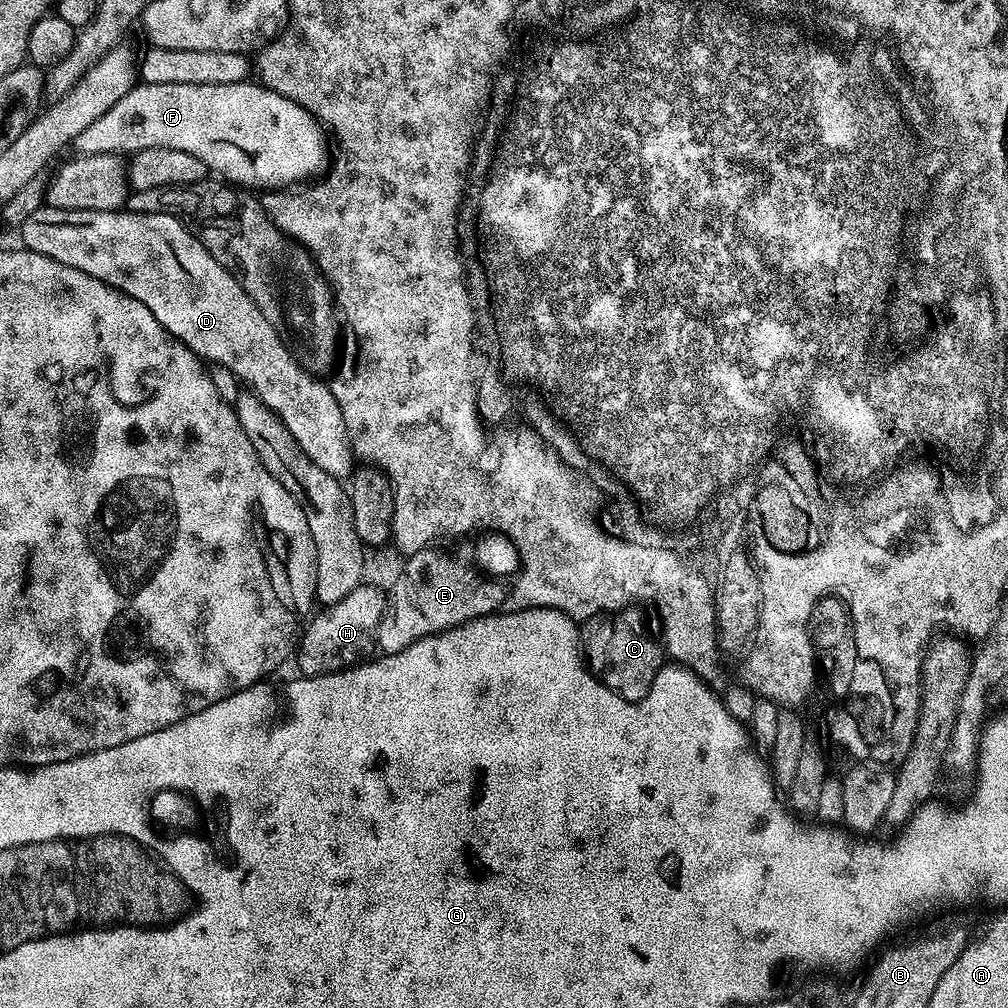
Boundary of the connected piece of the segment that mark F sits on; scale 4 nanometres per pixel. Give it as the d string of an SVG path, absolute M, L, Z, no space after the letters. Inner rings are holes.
M259 82L230 86L137 83L124 98L115 102L106 114L102 114L96 122L90 122L90 126L86 126L82 134L78 134L74 148L82 156L111 152L135 154L147 148L182 150L203 160L217 177L223 178L233 186L243 186L248 190L264 190L269 186L292 186L297 182L307 181L304 180L307 176L315 177L315 172L320 167L320 171L325 167L330 156L326 133L316 121L316 117L302 110L298 102L290 102L290 98L271 92Z

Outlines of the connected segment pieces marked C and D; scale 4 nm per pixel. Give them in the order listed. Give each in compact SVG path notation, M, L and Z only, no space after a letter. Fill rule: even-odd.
M633 606L615 613L608 666L602 673L602 679L608 685L608 689L631 704L636 704L642 698L646 698L646 694L650 694L654 678L666 664L659 619L651 611L643 612L642 609L643 607Z
M43 206L36 213L31 214L25 224L18 229L18 235L24 239L23 247L30 252L38 254L46 254L46 258L54 258L58 262L62 262L66 266L74 266L74 270L82 270L86 274L90 274L94 278L98 278L102 282L106 282L111 288L117 288L119 292L130 294L130 298L138 298L138 302L142 302L150 310L150 314L154 314L154 318L158 318L160 325L171 334L175 340L181 340L195 356L200 357L201 361L207 362L209 365L221 364L228 372L233 372L240 380L245 380L247 387L256 395L266 407L274 410L282 418L282 422L286 426L286 430L290 430L290 434L294 434L294 442L298 442L298 446L302 446L302 450L306 450L306 454L318 466L322 466L322 470L326 470L326 474L337 478L351 477L354 471L354 457L352 455L352 447L348 441L348 431L344 425L342 418L342 410L338 406L338 402L334 398L331 387L327 383L316 380L313 373L304 367L299 359L292 357L290 349L284 345L284 340L280 337L280 332L274 325L268 321L269 313L265 309L257 306L250 295L244 288L243 283L238 279L237 273L227 268L225 264L219 264L210 254L210 250L206 250L204 243L196 237L195 232L184 223L178 216L172 216L169 212L166 214L138 214L121 210L119 212L103 212L102 210L58 210Z

